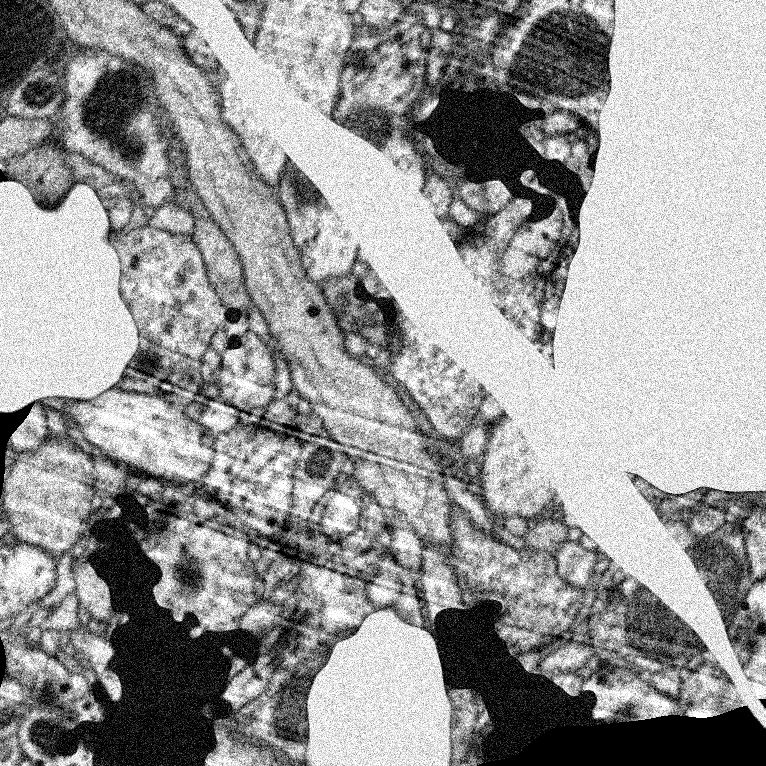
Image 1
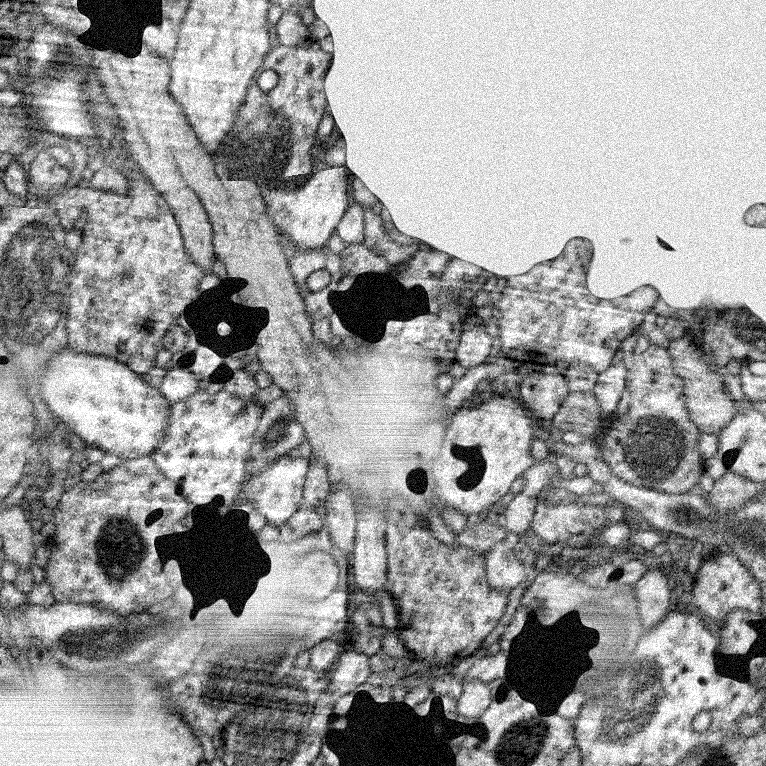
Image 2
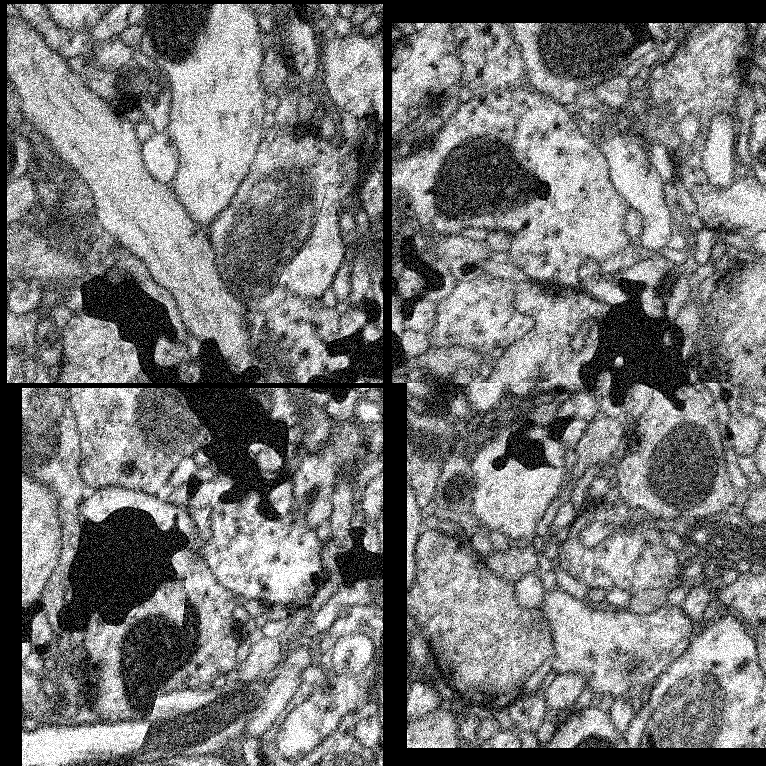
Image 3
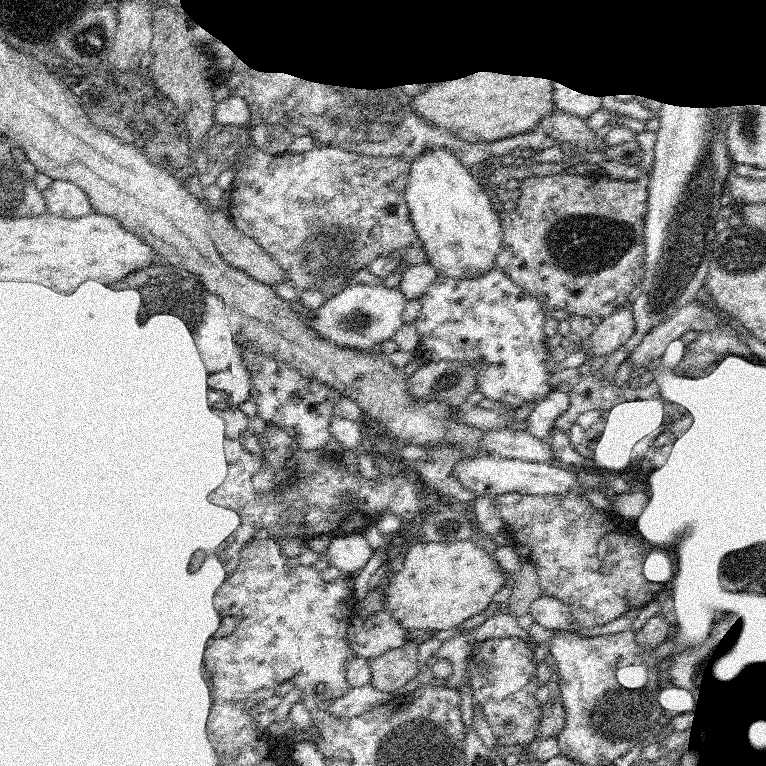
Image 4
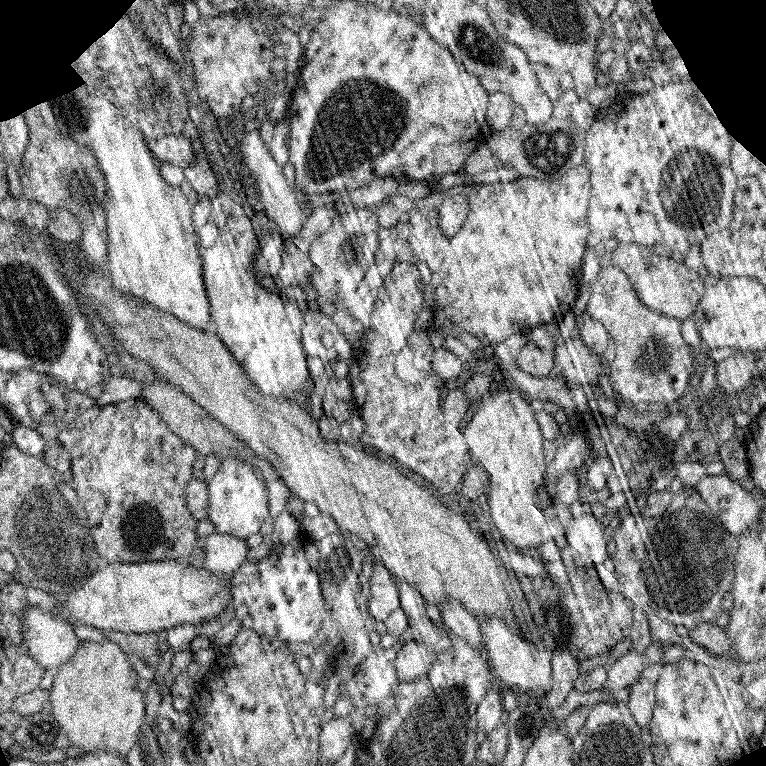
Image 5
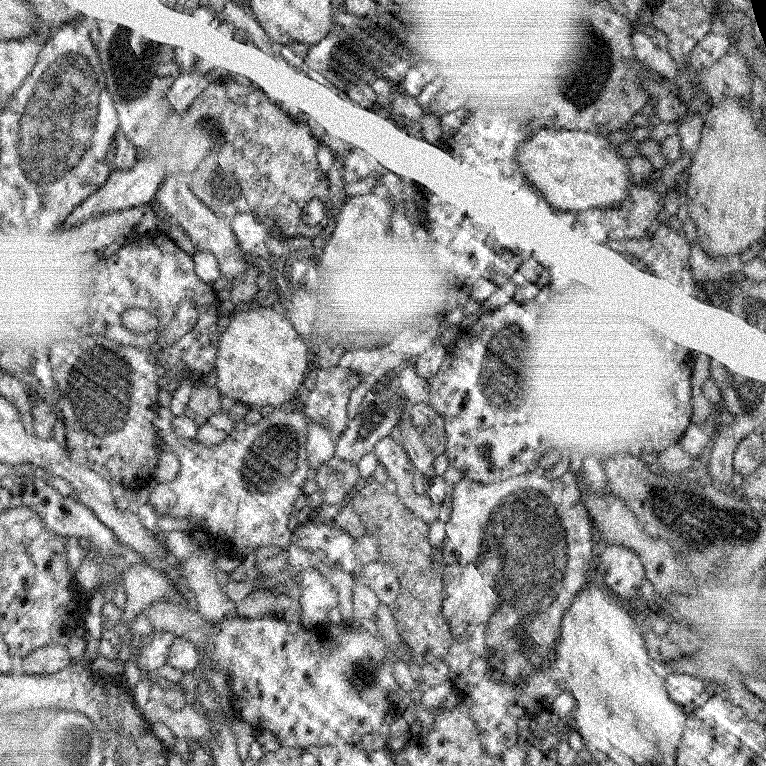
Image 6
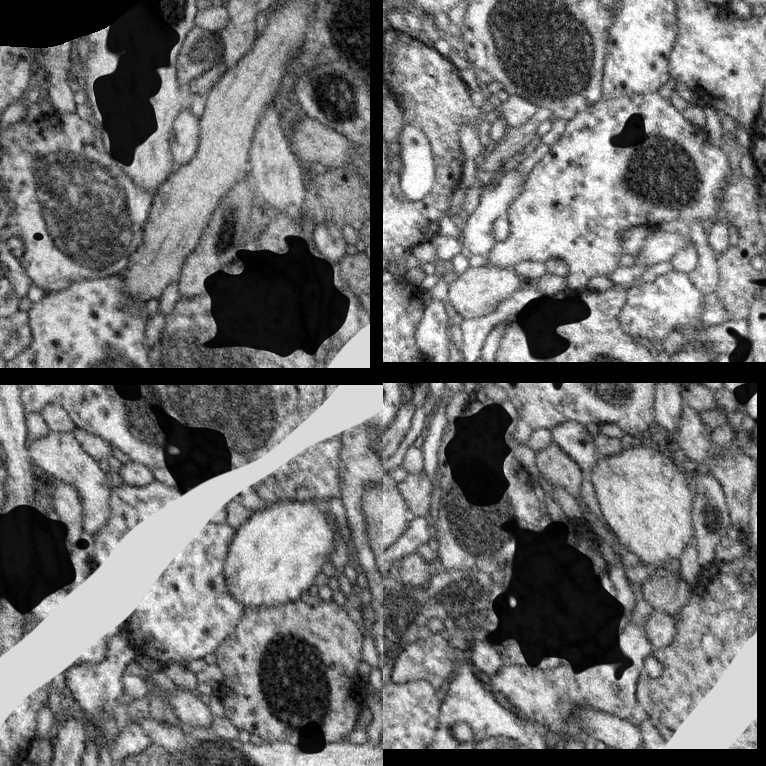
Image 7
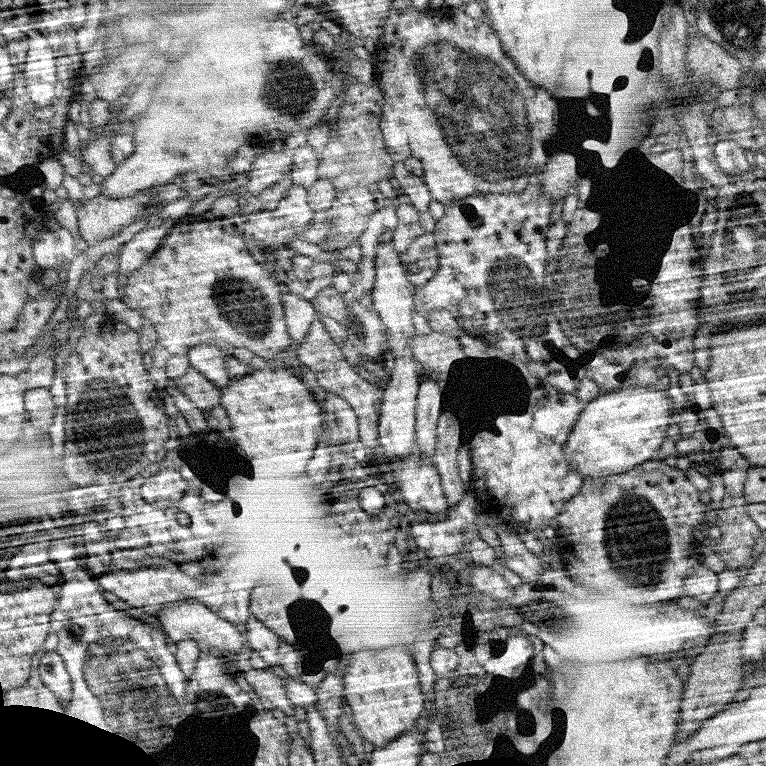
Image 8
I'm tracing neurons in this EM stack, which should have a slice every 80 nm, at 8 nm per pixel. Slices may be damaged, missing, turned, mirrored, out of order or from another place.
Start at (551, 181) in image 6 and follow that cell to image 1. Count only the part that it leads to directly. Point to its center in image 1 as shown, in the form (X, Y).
(155, 436)

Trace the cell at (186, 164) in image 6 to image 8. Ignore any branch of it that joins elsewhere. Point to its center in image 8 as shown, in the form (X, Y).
(259, 639)

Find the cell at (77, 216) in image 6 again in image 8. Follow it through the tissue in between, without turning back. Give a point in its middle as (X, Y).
(194, 621)

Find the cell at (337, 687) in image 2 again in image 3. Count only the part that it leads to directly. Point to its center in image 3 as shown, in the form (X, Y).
(421, 699)

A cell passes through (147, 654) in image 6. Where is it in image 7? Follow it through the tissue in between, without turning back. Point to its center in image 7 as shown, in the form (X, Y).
(495, 199)

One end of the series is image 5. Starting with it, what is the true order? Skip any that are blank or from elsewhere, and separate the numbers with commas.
5, 1, 2, 4, 3, 7, 8, 6

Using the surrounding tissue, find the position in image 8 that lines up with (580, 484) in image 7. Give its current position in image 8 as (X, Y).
(214, 409)

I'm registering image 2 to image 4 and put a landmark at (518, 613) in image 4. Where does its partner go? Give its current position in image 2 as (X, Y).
(501, 529)

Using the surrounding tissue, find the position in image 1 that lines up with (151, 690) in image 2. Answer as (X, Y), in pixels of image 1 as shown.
(234, 719)

